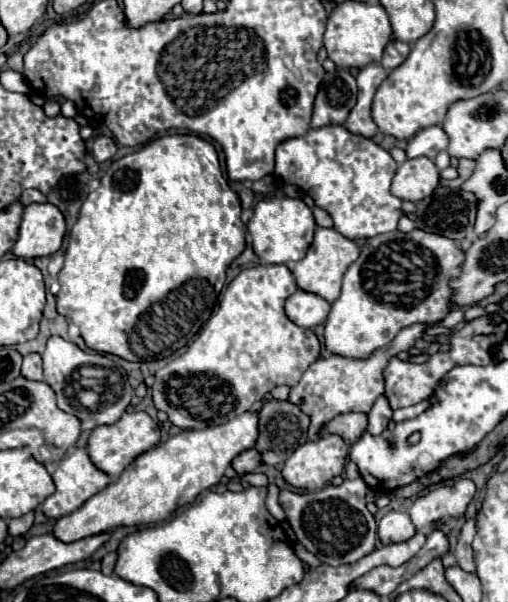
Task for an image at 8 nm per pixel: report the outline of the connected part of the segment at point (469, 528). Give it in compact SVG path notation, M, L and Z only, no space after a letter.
M467 520L463 524L457 548L453 552L453 556L457 558L457 564L465 570L465 572L475 572L475 560L473 560L473 550L471 550L471 542L475 536L477 528L475 528L475 520Z

